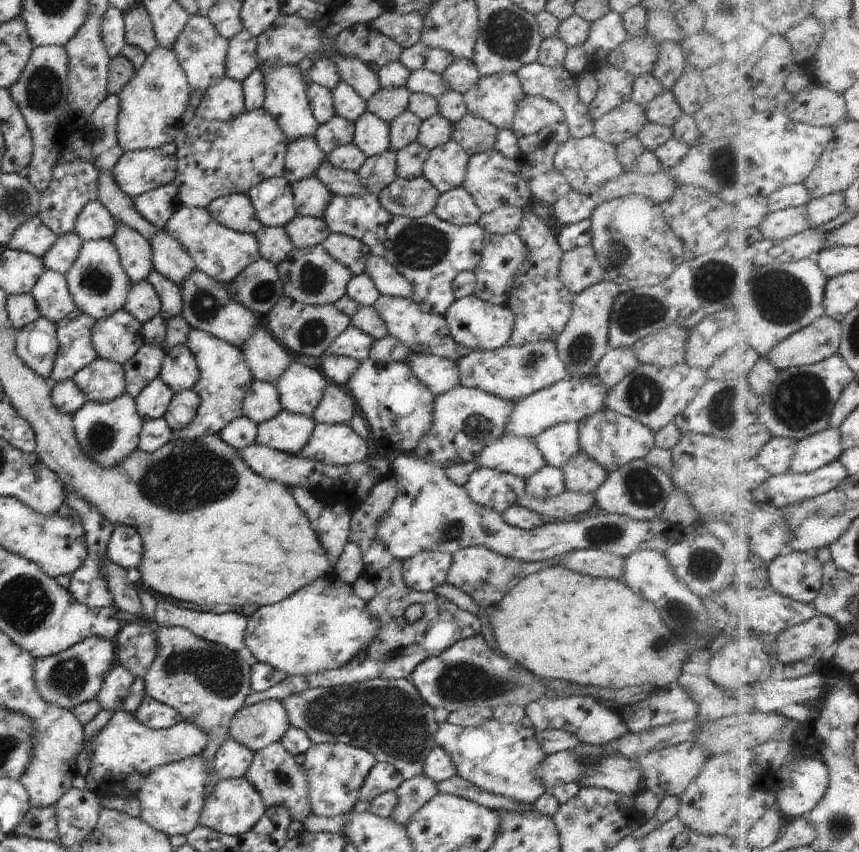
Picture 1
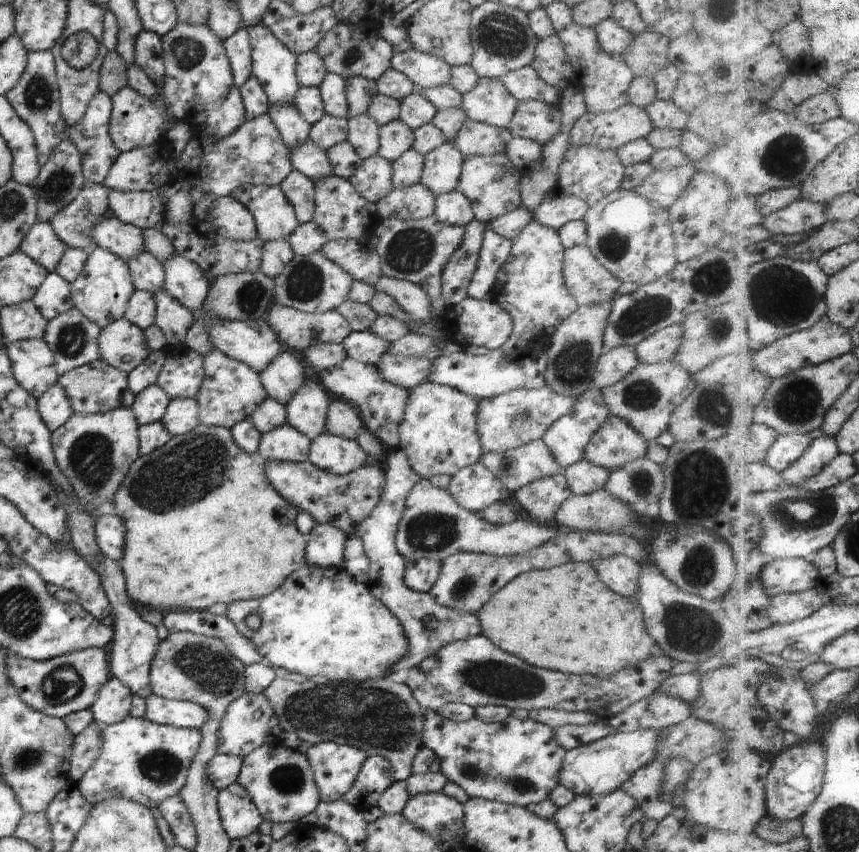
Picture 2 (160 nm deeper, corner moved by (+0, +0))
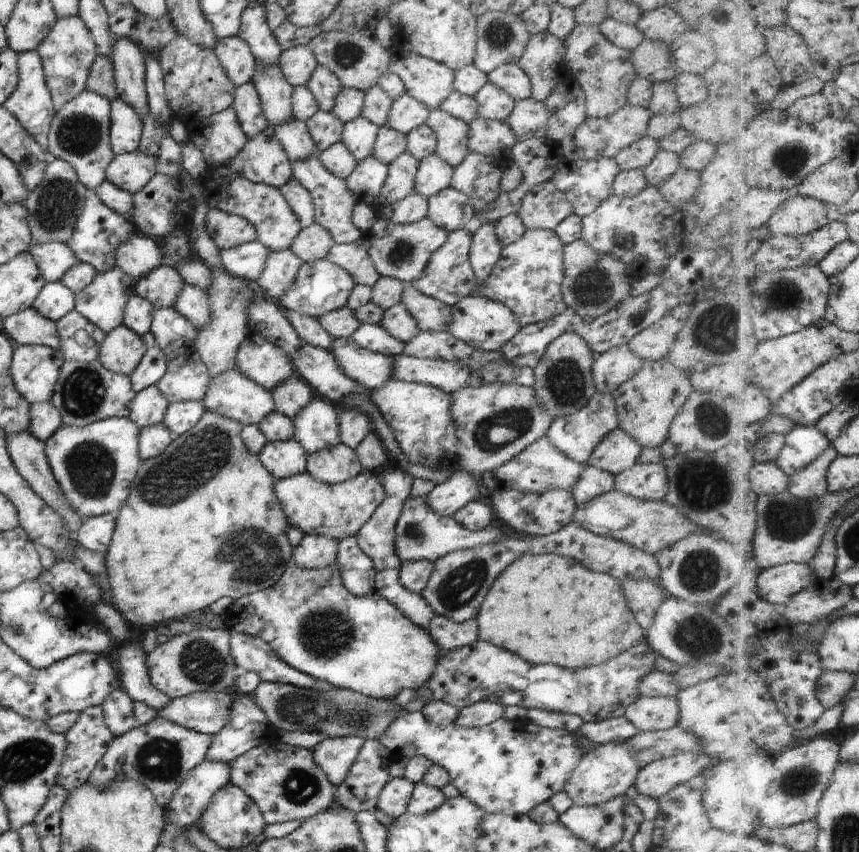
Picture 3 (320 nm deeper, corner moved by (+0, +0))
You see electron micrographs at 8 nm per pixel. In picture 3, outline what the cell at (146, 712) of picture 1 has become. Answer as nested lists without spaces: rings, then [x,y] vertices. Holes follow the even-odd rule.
[[[196,691],[171,699],[158,711],[158,717],[190,730],[215,735],[230,720],[232,703],[232,696],[225,691]]]

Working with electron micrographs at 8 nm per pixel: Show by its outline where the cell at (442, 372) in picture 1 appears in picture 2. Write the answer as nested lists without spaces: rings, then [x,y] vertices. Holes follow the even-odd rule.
[[[383,355],[373,367],[378,370],[378,374],[382,374],[382,378],[386,378],[386,382],[410,389],[422,382],[430,382],[428,374],[432,362],[434,360],[430,358]]]

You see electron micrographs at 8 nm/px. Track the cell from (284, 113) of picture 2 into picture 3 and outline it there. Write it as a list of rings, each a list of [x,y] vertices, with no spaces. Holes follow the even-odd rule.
[[[256,66],[253,80],[256,86],[263,111],[270,127],[278,126],[282,122],[294,120],[292,114],[291,96],[293,87],[288,84],[279,66]]]

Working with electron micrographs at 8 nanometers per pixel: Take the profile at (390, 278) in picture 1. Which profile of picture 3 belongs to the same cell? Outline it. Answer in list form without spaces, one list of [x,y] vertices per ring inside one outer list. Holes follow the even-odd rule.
[[[404,283],[401,302],[414,316],[421,331],[445,332],[452,322],[451,307],[438,300],[418,292],[412,284]]]

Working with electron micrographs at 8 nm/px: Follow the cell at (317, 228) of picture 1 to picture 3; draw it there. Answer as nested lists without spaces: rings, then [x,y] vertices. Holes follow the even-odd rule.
[[[315,223],[309,228],[301,230],[294,238],[290,249],[302,263],[306,263],[324,259],[332,244],[335,243],[330,234],[322,226]]]

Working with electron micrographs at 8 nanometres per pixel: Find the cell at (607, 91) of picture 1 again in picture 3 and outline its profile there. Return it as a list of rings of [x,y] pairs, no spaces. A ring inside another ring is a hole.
[[[576,25],[565,41],[564,63],[574,73],[574,85],[580,87],[586,97],[585,108],[587,117],[606,117],[614,114],[628,103],[627,94],[631,83],[637,78],[631,62],[630,51],[622,50],[610,43],[598,29],[598,25]]]

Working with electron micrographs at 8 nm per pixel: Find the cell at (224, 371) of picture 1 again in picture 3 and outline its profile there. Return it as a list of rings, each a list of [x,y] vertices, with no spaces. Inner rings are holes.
[[[236,367],[232,368],[232,370],[222,370],[222,374],[216,374],[214,378],[210,378],[208,390],[206,390],[202,402],[205,410],[220,414],[224,418],[230,418],[230,420],[242,425],[257,426],[258,422],[266,417],[266,414],[275,412],[270,391],[254,382],[254,380],[250,380]]]

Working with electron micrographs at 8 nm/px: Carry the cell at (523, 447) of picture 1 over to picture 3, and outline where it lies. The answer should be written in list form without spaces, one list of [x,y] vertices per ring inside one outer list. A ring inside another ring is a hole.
[[[541,437],[503,466],[494,468],[494,470],[488,470],[482,473],[481,476],[488,493],[498,492],[498,490],[510,491],[515,489],[521,492],[542,494],[542,492],[547,492],[549,489],[554,488],[570,491],[570,488],[578,482],[582,470],[584,470],[584,465],[570,460],[560,450],[556,450],[550,444],[548,438]]]

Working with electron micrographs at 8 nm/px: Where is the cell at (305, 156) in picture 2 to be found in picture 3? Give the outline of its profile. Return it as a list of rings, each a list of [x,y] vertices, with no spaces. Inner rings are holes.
[[[288,120],[274,126],[273,130],[290,162],[300,162],[310,154],[318,155],[316,144],[310,137],[304,121]]]

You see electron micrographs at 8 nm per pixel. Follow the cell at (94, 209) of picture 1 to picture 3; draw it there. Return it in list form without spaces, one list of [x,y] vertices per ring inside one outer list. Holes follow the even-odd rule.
[[[136,231],[114,250],[114,260],[118,268],[134,279],[146,276],[162,264],[158,244],[141,232],[136,234]]]

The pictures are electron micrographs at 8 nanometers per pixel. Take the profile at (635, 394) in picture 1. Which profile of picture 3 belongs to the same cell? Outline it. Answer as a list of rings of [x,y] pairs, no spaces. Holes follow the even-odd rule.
[[[666,360],[644,361],[638,374],[634,374],[611,393],[618,414],[619,428],[630,434],[630,438],[634,438],[642,449],[659,448],[668,439],[674,416],[682,409],[682,404],[692,392],[691,378],[686,376],[686,372],[680,372],[674,364]]]

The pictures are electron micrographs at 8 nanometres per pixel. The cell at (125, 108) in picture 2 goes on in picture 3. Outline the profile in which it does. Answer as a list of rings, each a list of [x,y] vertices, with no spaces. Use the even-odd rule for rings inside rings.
[[[119,97],[111,101],[109,140],[115,156],[138,151],[142,128],[143,122],[130,104]]]

